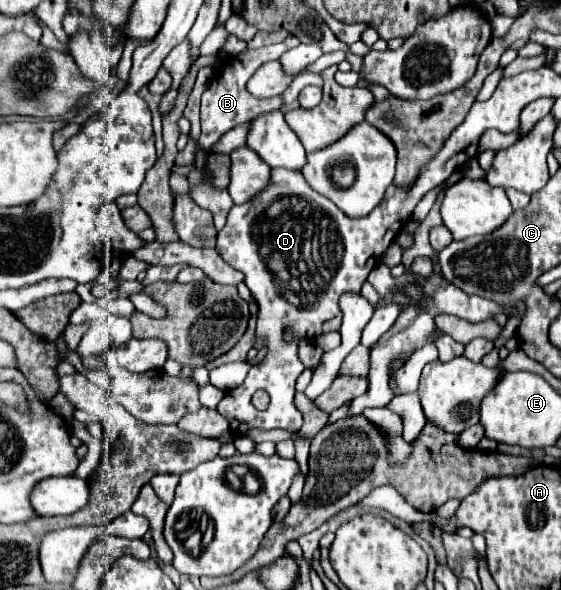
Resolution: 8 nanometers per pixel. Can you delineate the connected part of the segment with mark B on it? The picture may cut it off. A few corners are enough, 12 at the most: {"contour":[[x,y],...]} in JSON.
{"contour":[[296,36],[230,58],[202,94],[208,150],[222,134],[260,112],[282,96],[254,98],[246,82],[268,60],[298,46]]}

